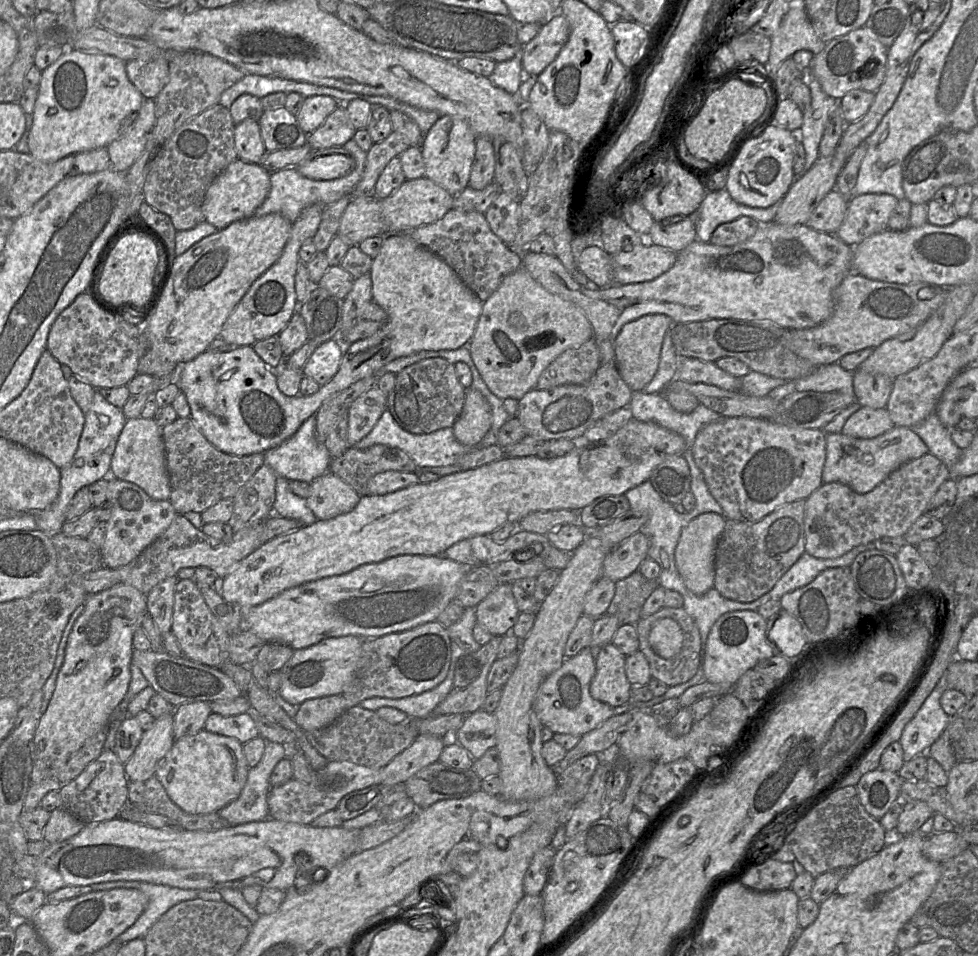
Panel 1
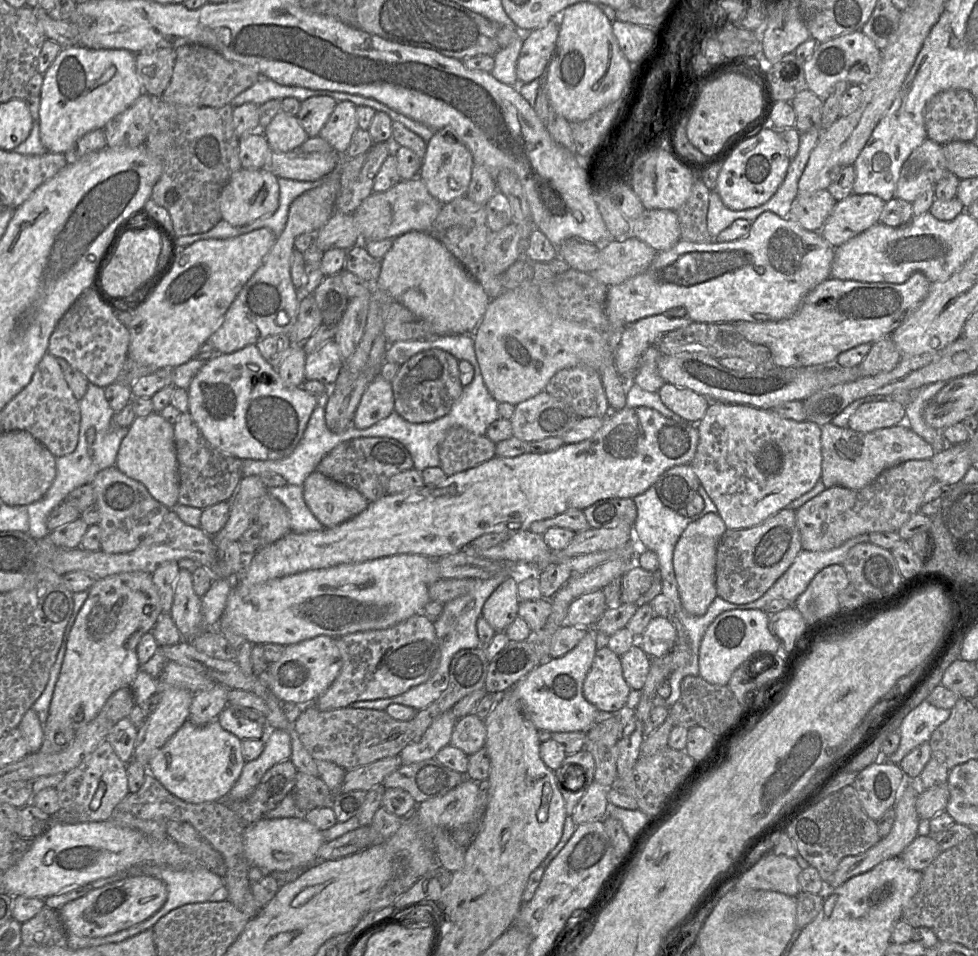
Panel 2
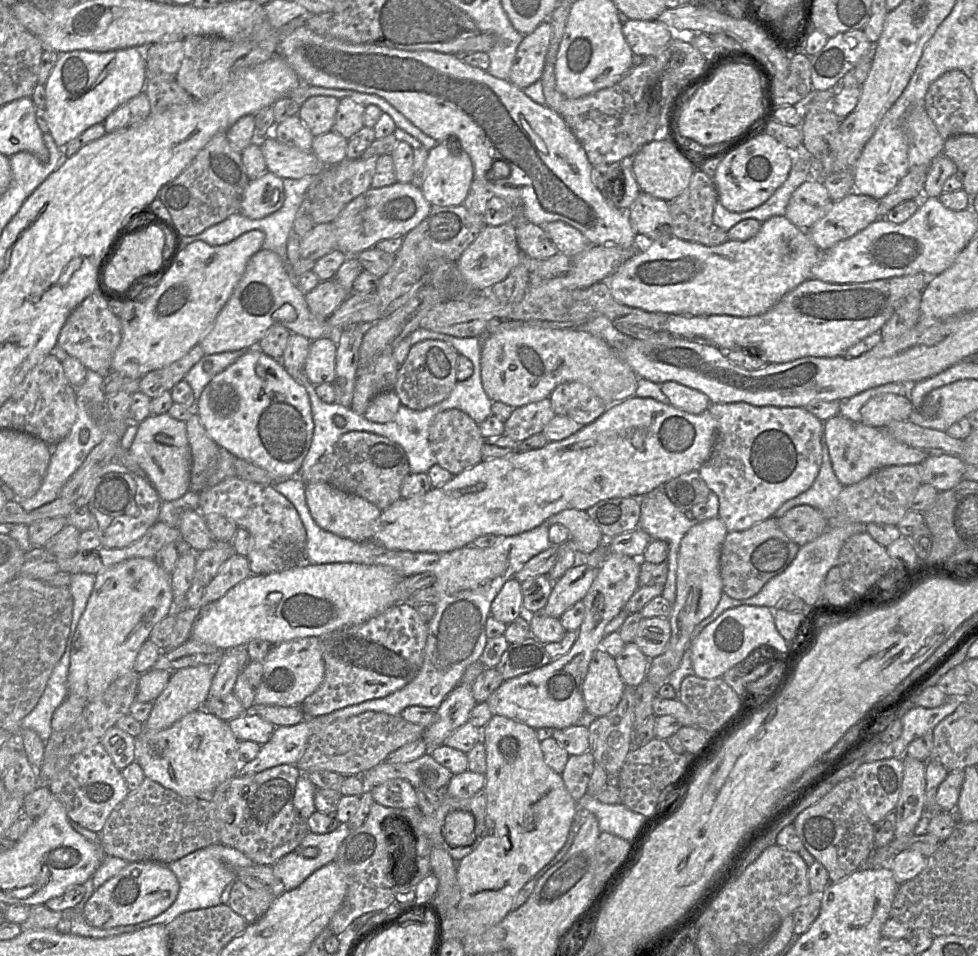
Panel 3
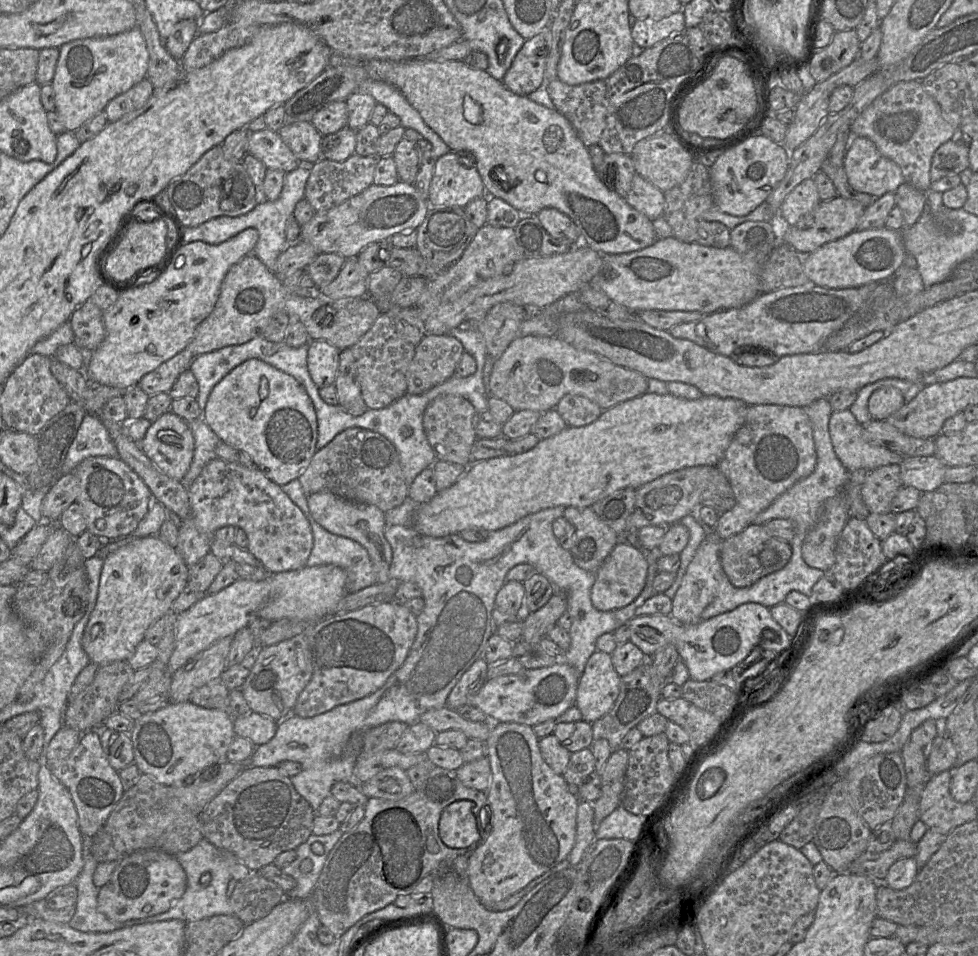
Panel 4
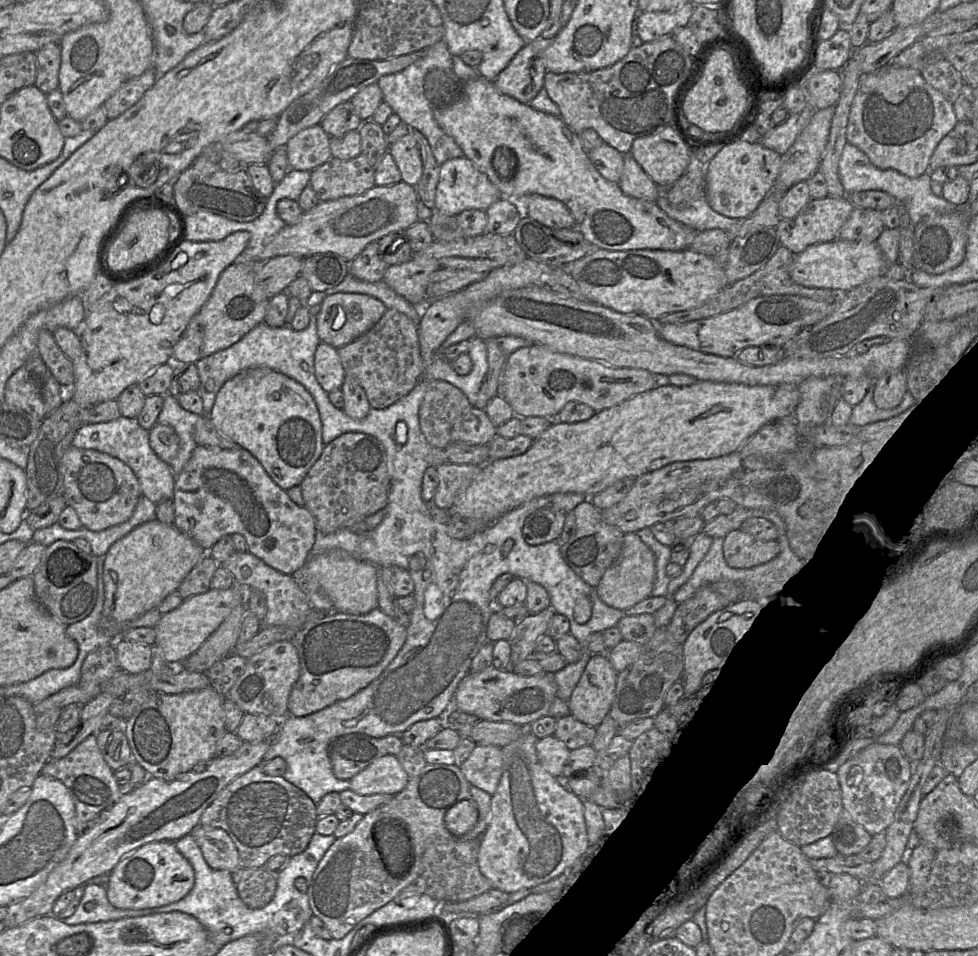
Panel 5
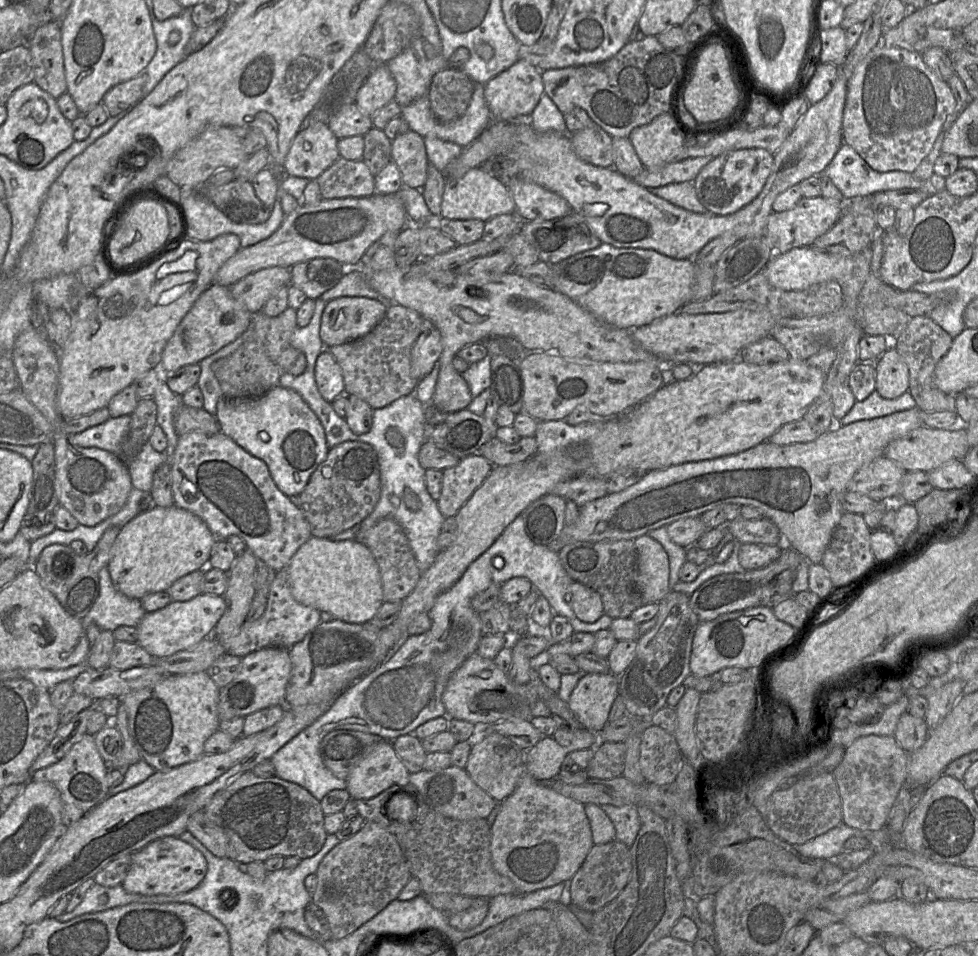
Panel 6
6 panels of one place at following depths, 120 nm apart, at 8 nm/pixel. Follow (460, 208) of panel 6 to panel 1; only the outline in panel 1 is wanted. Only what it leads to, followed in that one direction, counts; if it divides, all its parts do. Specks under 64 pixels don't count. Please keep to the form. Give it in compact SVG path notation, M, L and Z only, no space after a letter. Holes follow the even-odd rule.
M442 115L424 134L420 148L425 163L425 176L456 196L469 184L475 157L476 134L468 122L462 118Z

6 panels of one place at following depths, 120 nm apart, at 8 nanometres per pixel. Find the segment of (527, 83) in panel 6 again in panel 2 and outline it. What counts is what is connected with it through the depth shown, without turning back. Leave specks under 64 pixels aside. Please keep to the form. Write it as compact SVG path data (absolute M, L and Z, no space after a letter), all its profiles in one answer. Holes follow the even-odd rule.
M559 17L521 37L523 45L516 65L519 83L529 83L542 76L554 54L558 35Z

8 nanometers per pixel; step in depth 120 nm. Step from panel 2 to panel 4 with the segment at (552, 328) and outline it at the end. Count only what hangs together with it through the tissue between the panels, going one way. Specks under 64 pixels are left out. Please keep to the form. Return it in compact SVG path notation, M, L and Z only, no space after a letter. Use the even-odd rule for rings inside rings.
M558 336L516 337L503 355L494 362L489 395L505 401L514 411L544 413L555 409L566 394L579 395L607 410L647 392L648 378L613 364L595 353L578 350Z

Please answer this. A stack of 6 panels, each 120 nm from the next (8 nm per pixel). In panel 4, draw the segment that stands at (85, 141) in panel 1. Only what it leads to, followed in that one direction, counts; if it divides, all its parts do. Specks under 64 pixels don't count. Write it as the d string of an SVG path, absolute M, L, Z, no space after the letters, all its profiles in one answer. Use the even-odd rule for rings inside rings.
M138 27L103 38L85 38L59 47L59 58L51 82L55 112L67 132L74 132L103 112L116 96L125 93L147 77L149 54Z

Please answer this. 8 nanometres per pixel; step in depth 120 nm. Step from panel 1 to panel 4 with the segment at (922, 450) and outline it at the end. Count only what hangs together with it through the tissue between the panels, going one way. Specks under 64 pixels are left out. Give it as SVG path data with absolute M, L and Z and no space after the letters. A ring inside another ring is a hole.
M849 409L831 413L829 435L836 456L848 472L859 469L873 471L881 466L900 464L904 459L904 456L897 452L868 443L863 437L863 425L856 420Z

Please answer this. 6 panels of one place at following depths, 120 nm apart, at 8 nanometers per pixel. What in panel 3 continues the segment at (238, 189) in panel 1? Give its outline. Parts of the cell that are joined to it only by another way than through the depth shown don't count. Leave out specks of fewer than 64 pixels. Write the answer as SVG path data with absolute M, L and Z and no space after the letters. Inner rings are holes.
M266 171L245 188L239 213L250 219L262 219L278 211L284 200L283 180Z

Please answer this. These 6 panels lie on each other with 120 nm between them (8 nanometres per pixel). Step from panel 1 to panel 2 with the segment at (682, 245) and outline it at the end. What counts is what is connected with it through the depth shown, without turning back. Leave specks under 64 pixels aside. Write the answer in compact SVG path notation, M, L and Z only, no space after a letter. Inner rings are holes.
M645 209L639 217L631 220L630 236L640 239L654 248L657 252L671 249L681 239L677 212L669 209Z

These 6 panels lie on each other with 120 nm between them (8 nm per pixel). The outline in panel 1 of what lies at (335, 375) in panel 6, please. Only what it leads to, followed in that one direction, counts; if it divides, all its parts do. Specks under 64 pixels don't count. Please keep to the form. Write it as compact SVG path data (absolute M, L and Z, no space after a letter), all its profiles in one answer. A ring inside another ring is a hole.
M331 339L318 345L306 361L302 374L312 378L320 386L328 383L337 373L344 353L339 339Z

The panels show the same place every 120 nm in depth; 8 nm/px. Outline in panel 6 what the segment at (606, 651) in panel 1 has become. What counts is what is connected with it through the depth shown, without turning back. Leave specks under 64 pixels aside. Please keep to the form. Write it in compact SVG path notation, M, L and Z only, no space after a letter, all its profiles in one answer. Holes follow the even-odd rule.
M586 673L573 689L568 707L582 727L598 734L618 696L618 676L608 673Z

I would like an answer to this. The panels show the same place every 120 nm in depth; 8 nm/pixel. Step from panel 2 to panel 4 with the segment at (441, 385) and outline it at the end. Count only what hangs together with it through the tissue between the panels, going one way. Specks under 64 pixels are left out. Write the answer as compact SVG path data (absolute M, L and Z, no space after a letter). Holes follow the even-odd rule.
M425 335L415 348L407 371L407 392L423 394L451 378L464 348L450 335Z

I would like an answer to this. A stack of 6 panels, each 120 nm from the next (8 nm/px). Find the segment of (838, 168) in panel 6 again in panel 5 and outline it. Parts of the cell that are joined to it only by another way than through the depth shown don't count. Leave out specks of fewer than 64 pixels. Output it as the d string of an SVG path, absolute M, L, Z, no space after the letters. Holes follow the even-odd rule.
M846 143L839 161L839 177L843 188L848 193L880 190L895 197L901 210L905 211L908 223L915 226L924 217L936 213L951 213L960 210L962 206L954 205L944 199L943 196L936 196L931 189L931 171L924 173L917 178L910 178L895 169L881 169L871 163L868 156L855 145Z

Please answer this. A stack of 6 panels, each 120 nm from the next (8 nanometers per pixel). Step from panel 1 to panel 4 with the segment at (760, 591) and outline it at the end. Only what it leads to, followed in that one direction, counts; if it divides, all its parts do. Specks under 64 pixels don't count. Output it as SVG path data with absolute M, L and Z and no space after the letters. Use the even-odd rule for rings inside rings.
M750 524L743 531L721 541L721 566L731 584L738 588L748 587L759 579L782 569L790 560L792 549L789 542L771 536L763 525Z

